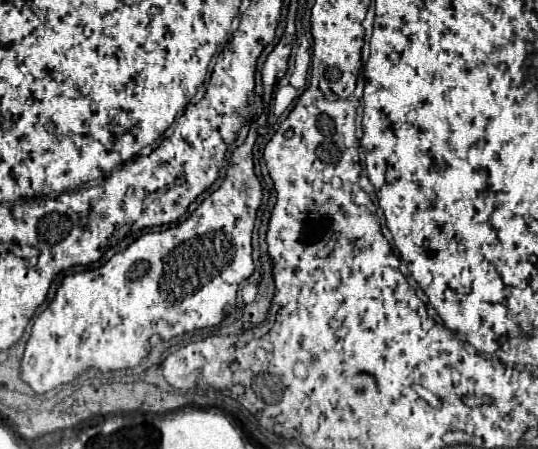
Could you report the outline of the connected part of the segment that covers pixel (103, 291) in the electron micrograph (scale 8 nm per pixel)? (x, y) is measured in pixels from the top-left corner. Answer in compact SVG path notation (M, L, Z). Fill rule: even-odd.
M248 141L248 145L234 149L222 185L208 195L186 221L170 225L166 231L152 231L138 237L102 267L86 269L62 279L56 297L34 321L20 363L20 377L34 393L42 395L64 383L72 383L86 369L108 373L136 367L150 353L150 335L156 333L162 341L168 341L186 331L214 327L224 319L236 305L238 285L254 273L252 229L262 201L262 185L254 175L252 147L254 141L252 145Z

